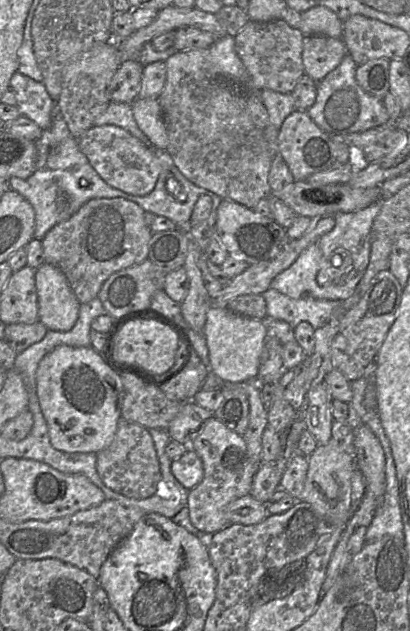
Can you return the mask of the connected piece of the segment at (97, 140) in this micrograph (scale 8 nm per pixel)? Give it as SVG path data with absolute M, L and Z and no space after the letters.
M115 125L93 126L81 138L78 147L98 175L111 187L135 196L148 195L156 186L161 164L153 149Z

